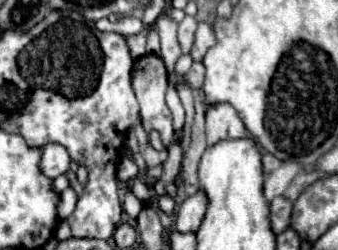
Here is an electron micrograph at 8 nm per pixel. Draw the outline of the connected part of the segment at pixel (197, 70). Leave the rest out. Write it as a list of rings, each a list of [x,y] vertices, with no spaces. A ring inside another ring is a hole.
[[[198,61],[198,63],[192,63],[188,75],[186,75],[186,81],[190,83],[190,87],[202,87],[202,81],[204,81],[204,65]]]

